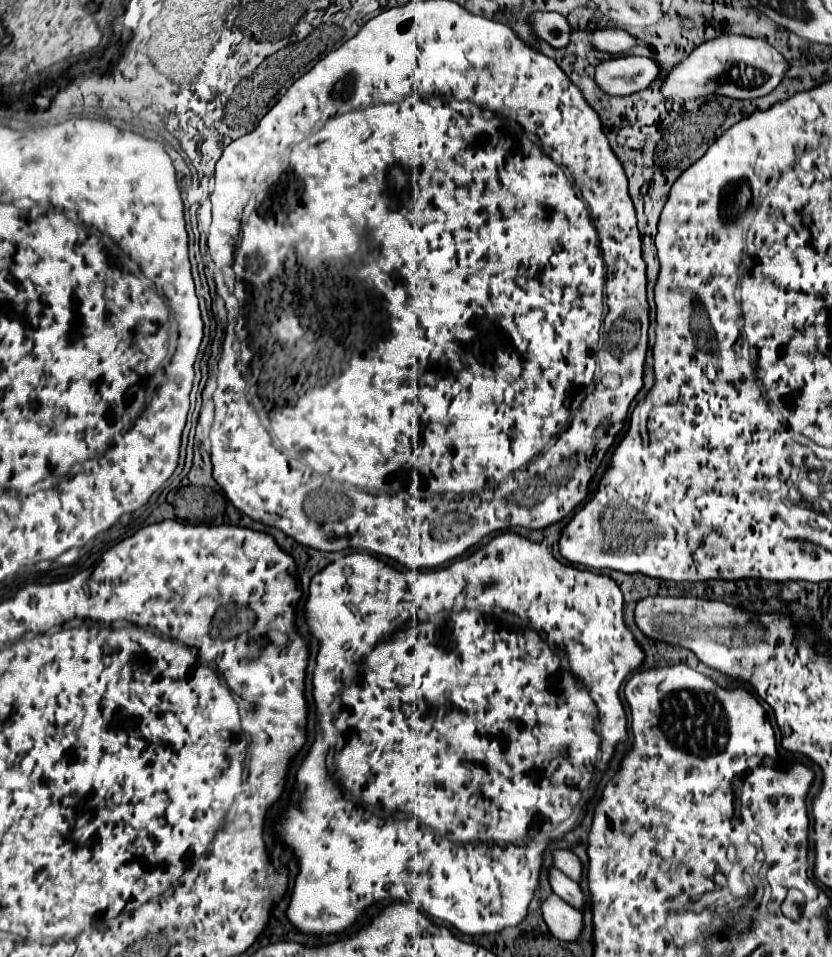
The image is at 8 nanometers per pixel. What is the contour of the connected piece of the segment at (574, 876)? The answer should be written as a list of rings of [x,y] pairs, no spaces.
[[[553,850],[553,866],[565,872],[571,880],[581,880],[581,862],[571,850]]]

